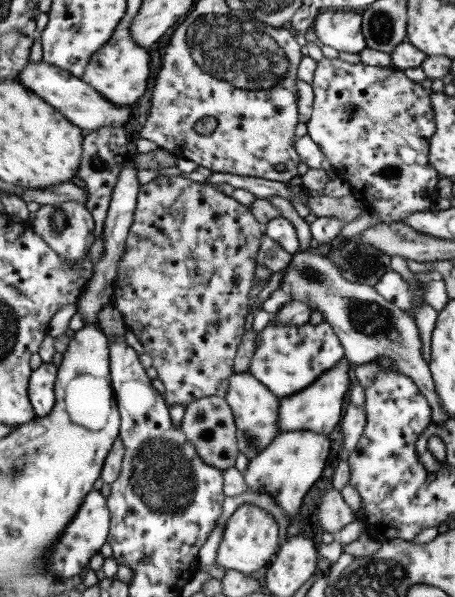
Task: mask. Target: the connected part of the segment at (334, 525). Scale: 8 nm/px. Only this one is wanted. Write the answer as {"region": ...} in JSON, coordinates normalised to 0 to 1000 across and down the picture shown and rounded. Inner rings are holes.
{"region":[[[725,817],[712,824],[699,848],[697,876],[716,891],[743,891],[778,873],[780,861],[765,851],[743,822]]]}

